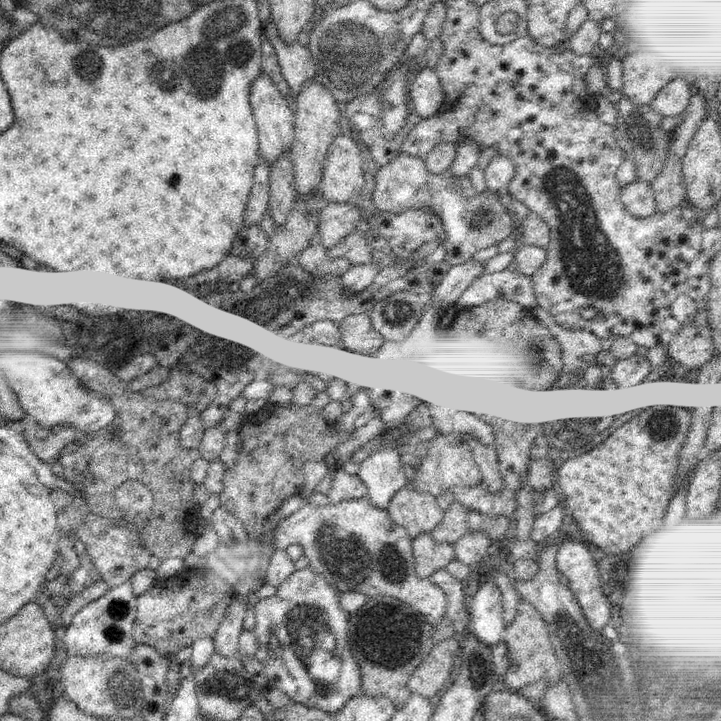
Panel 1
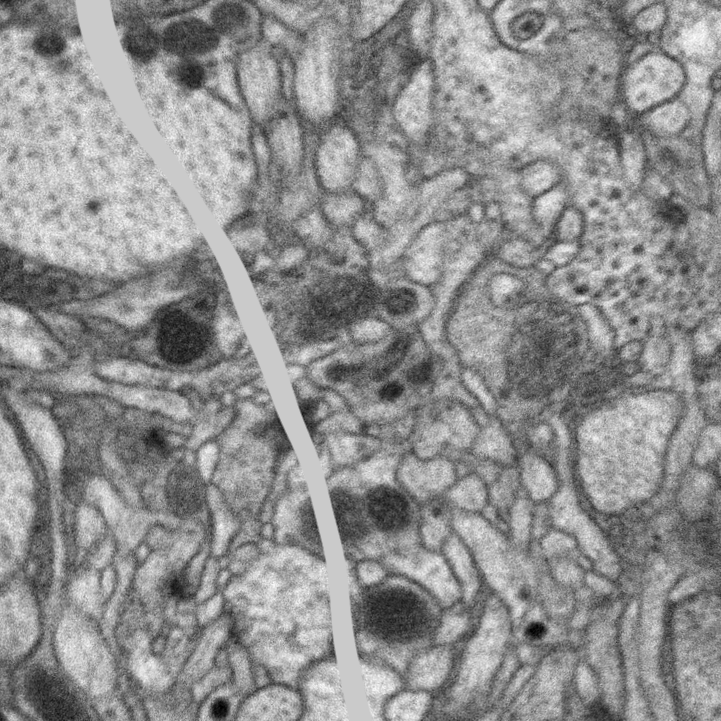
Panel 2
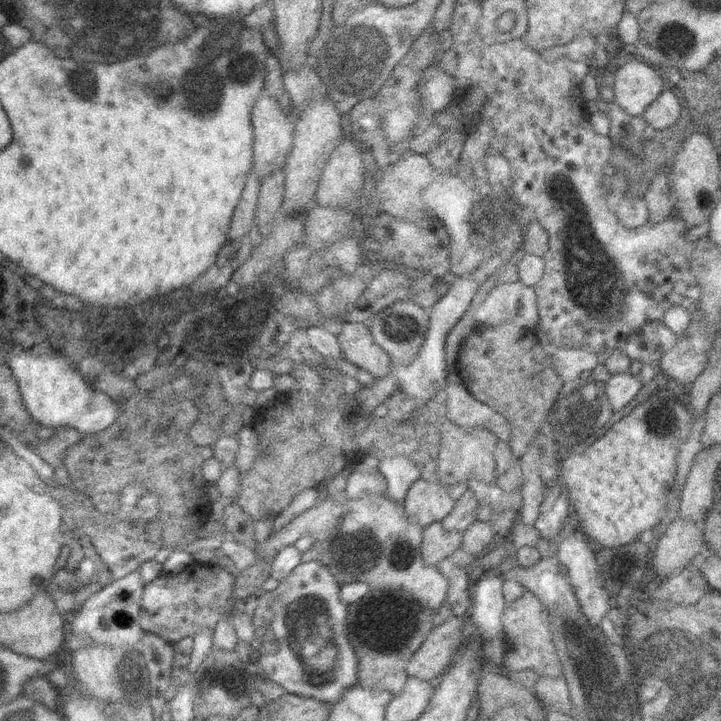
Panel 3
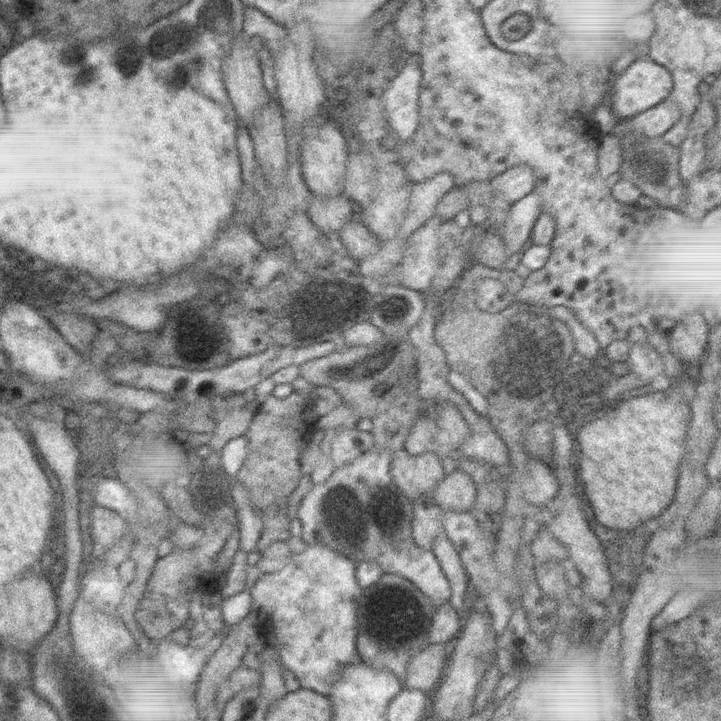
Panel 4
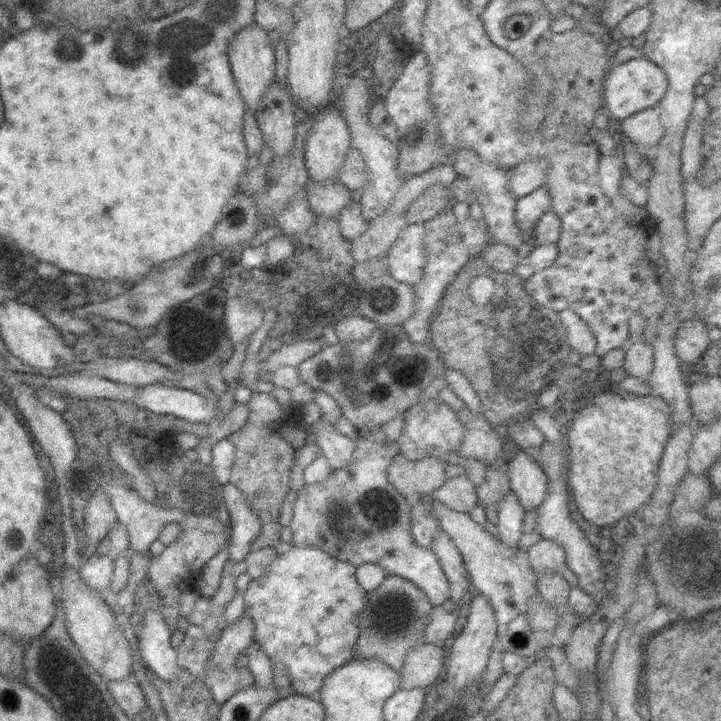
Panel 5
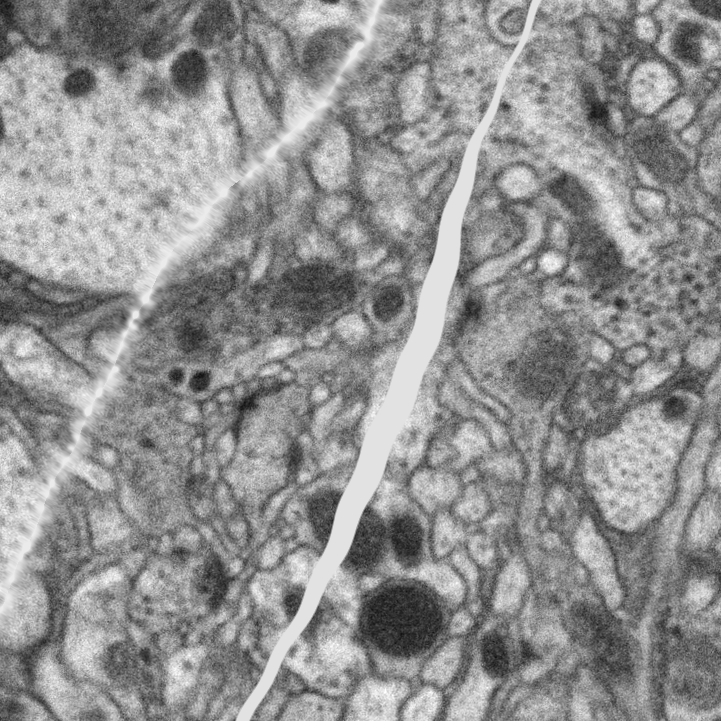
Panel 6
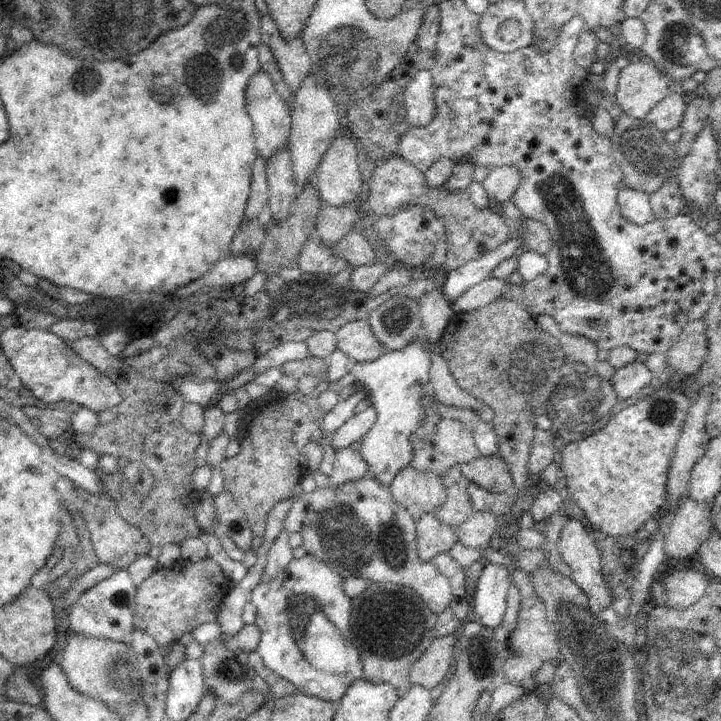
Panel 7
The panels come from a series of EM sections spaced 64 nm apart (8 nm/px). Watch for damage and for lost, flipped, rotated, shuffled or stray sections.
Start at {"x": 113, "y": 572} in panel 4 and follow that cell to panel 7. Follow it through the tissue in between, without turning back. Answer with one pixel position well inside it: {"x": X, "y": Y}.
{"x": 106, "y": 612}

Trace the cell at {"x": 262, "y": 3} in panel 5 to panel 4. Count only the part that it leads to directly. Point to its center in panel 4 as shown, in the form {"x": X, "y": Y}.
{"x": 274, "y": 35}

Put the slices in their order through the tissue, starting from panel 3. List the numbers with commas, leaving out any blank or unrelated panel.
3, 1, 7, 6, 4, 2, 5

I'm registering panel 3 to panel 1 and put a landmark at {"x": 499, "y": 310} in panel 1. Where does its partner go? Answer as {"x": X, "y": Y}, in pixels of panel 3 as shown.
{"x": 504, "y": 325}

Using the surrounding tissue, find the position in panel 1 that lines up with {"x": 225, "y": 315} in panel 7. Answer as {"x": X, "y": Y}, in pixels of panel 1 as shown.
{"x": 227, "y": 304}

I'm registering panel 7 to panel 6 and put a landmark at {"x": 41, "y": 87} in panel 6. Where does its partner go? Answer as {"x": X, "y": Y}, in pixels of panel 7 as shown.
{"x": 47, "y": 82}

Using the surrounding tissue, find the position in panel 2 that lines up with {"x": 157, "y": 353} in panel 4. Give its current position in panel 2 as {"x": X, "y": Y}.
{"x": 143, "y": 352}

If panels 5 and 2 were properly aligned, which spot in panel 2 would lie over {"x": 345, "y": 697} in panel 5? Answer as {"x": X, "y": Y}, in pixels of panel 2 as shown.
{"x": 323, "y": 691}

